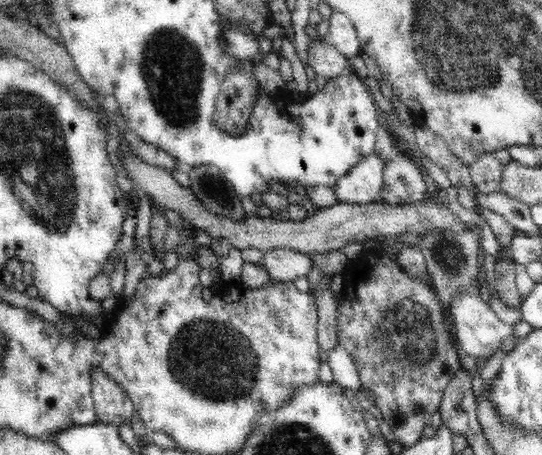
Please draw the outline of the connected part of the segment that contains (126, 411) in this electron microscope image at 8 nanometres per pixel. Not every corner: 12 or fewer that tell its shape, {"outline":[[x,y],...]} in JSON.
{"outline":[[90,367],[97,422],[129,423],[133,403],[100,367]]}

